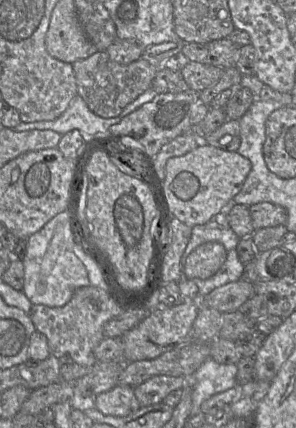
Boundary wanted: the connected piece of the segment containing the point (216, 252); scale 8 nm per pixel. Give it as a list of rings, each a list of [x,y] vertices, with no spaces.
[[[218,242],[198,245],[186,258],[182,276],[188,279],[206,280],[213,276],[224,264],[227,250]]]

